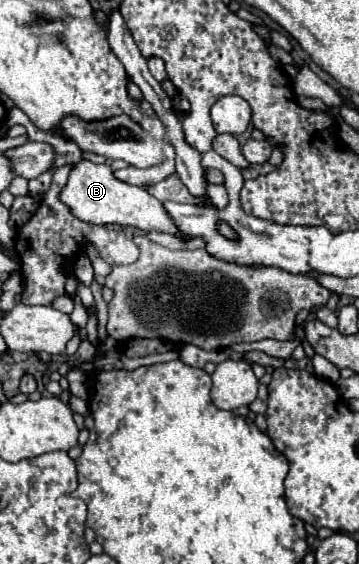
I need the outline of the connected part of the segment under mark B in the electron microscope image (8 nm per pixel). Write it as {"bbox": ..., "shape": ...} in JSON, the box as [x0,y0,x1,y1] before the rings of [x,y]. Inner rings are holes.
{"bbox":[60,161,178,235],"shape":[[[80,161],[74,165],[70,179],[60,193],[60,199],[70,207],[70,211],[86,223],[94,225],[122,225],[122,227],[136,227],[142,231],[158,231],[158,233],[170,233],[176,235],[178,227],[174,219],[168,215],[164,205],[150,195],[142,187],[128,185],[114,177],[110,165],[96,165],[92,161]]]}

